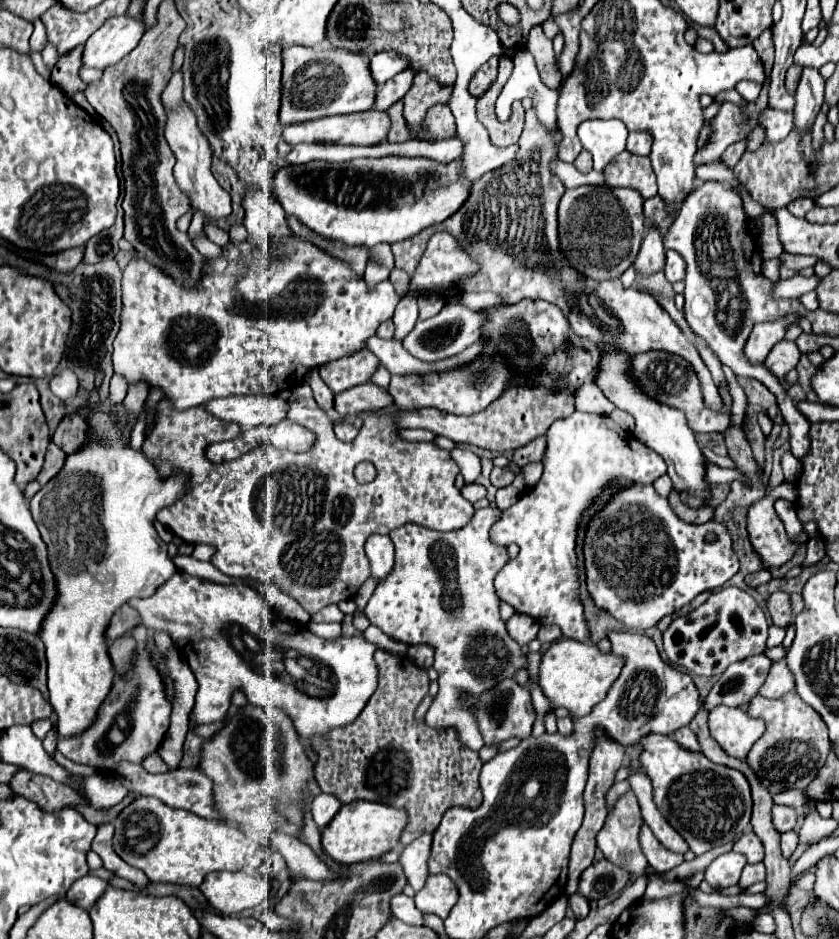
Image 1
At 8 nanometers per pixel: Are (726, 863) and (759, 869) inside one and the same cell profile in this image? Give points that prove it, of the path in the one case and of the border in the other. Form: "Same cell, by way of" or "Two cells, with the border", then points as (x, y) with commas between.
Two cells, with the border (738, 885), (743, 868), (746, 866), (747, 863)

